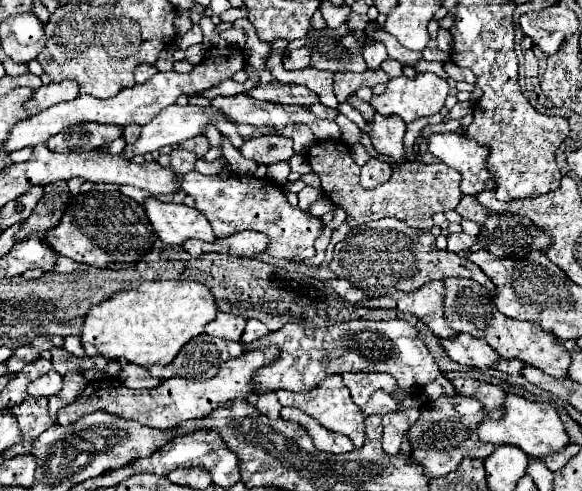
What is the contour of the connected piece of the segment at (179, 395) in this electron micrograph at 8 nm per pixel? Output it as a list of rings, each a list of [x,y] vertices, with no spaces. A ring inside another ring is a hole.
[[[264,347],[264,349],[254,349],[254,351],[244,351],[236,359],[228,359],[222,363],[220,371],[216,377],[206,379],[206,381],[188,381],[182,377],[172,377],[168,381],[162,381],[160,387],[156,389],[146,389],[146,391],[132,391],[120,383],[120,379],[100,379],[100,381],[90,381],[86,389],[80,393],[80,397],[62,407],[58,411],[58,423],[68,427],[82,419],[88,413],[94,411],[106,411],[110,415],[118,415],[122,419],[132,419],[138,421],[146,427],[154,427],[160,431],[172,431],[180,423],[188,419],[204,419],[208,417],[214,409],[218,409],[222,403],[232,403],[236,399],[246,399],[250,393],[256,393],[256,383],[254,383],[254,373],[268,365],[274,363],[278,357],[276,347]]]

